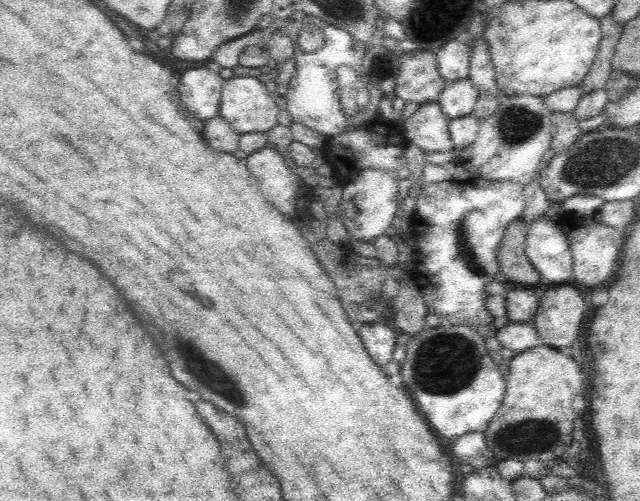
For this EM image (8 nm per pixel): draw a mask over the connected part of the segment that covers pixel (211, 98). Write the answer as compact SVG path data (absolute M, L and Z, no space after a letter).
M194 68L182 74L176 88L186 110L201 121L207 121L218 115L224 83L224 74Z

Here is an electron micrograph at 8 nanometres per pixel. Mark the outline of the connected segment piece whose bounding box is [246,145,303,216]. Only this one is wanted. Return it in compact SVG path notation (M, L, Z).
M267 145L247 155L246 159L248 171L256 177L266 200L280 213L296 216L296 212L302 210L302 204L298 204L298 190L303 178L298 178L290 171L284 156L272 145Z

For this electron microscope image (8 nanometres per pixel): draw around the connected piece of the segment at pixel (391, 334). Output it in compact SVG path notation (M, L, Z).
M372 322L362 324L359 330L365 350L381 367L391 362L392 352L397 345L396 334L397 330L390 328L389 325Z

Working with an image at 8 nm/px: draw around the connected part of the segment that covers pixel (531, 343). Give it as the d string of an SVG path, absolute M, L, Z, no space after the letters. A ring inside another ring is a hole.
M508 320L502 328L497 329L495 338L500 342L503 349L507 348L517 353L544 344L533 321L512 322Z

